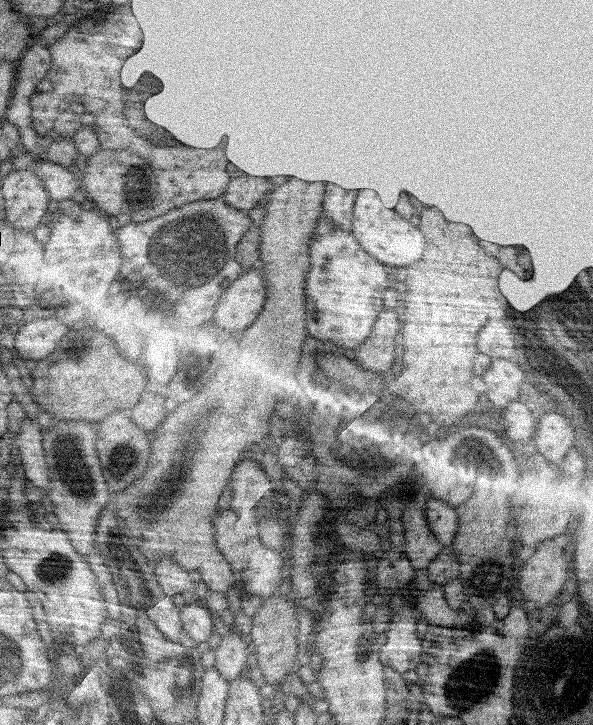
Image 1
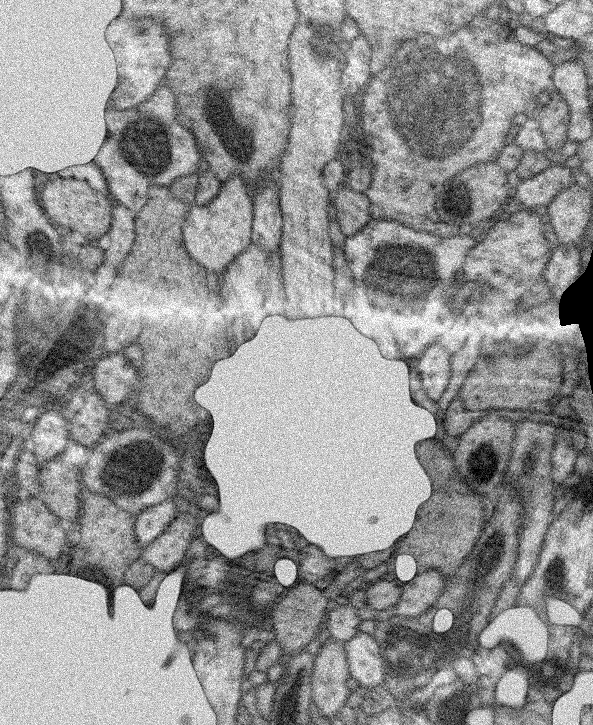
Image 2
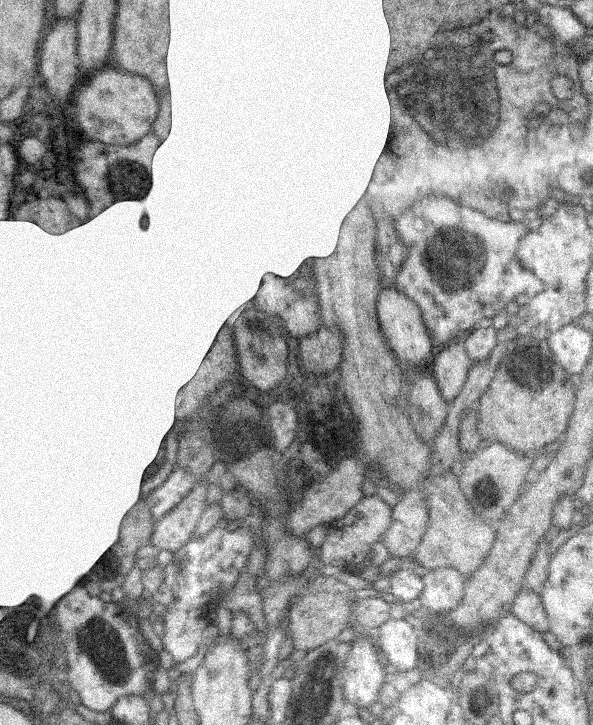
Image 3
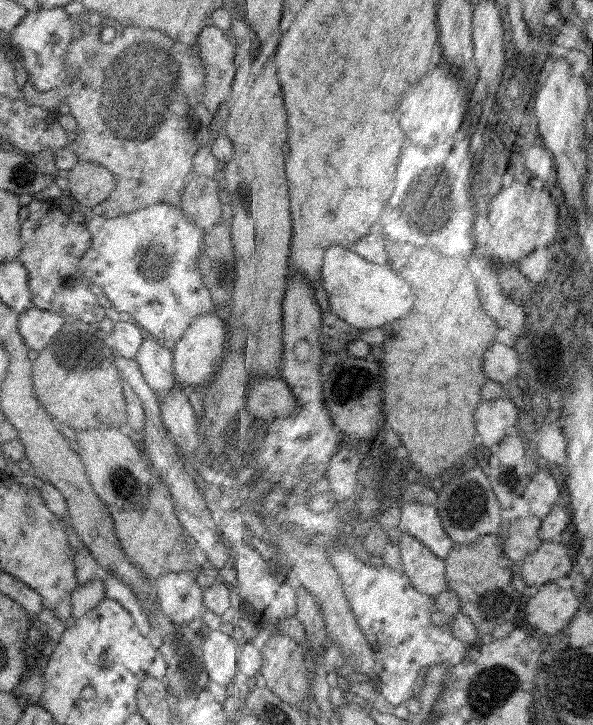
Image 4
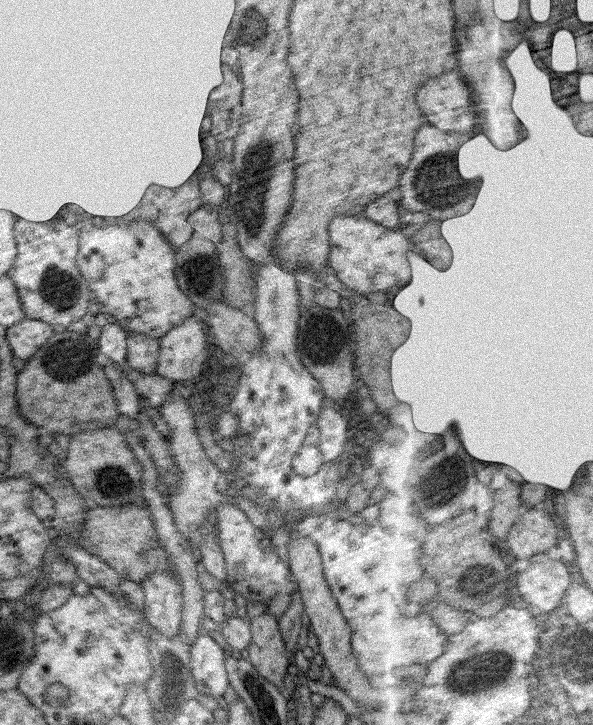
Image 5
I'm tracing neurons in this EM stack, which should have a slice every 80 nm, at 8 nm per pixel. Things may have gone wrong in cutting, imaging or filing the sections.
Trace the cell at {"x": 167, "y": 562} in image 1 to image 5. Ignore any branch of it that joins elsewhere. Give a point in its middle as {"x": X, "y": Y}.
{"x": 163, "y": 600}

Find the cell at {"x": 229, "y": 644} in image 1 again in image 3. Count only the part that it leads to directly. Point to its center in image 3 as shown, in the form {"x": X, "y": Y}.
{"x": 373, "y": 611}

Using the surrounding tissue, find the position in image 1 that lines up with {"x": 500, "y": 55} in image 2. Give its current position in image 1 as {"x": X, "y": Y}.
{"x": 104, "y": 45}

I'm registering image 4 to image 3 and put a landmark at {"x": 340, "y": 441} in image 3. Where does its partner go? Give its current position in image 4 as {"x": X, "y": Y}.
{"x": 276, "y": 486}

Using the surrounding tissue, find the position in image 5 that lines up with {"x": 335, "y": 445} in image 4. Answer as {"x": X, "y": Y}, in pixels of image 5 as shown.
{"x": 316, "y": 399}

